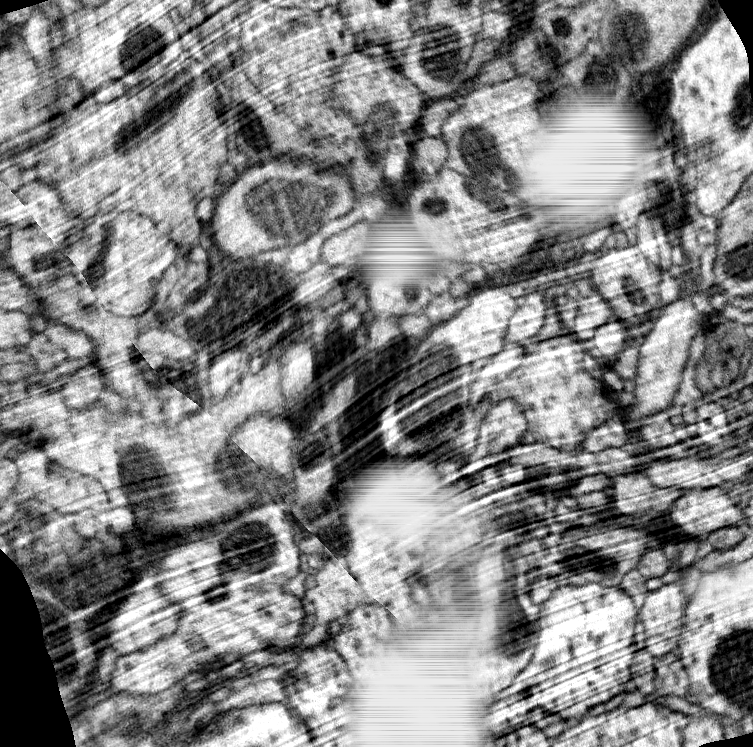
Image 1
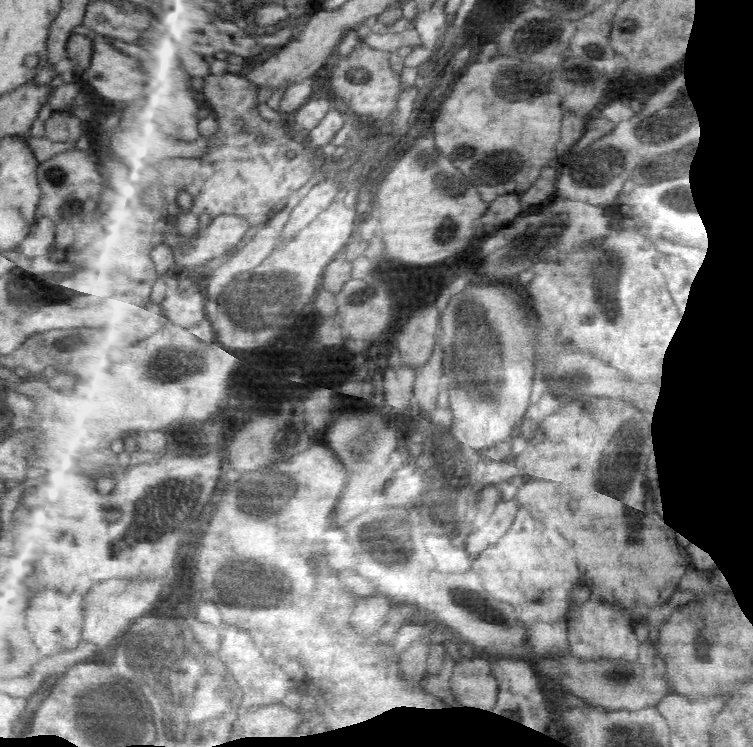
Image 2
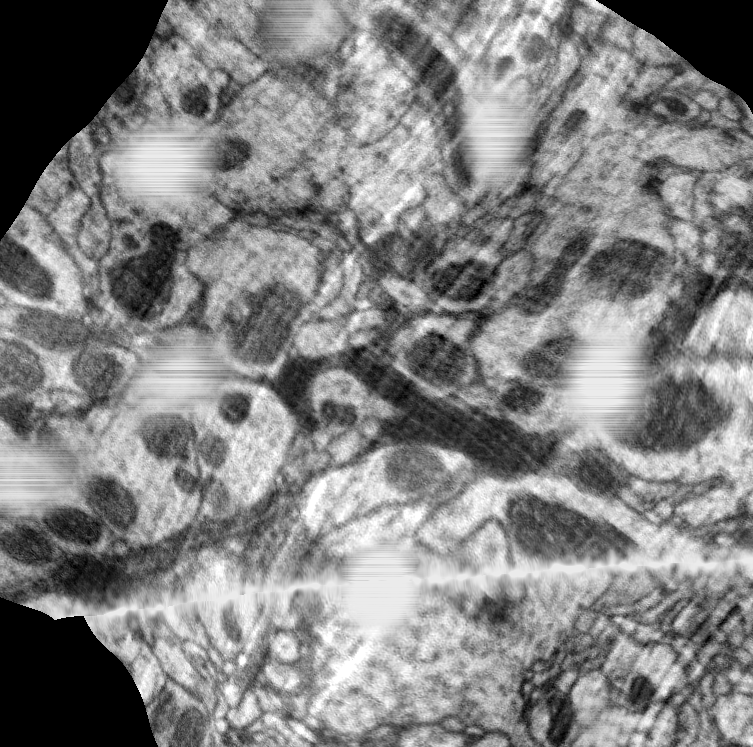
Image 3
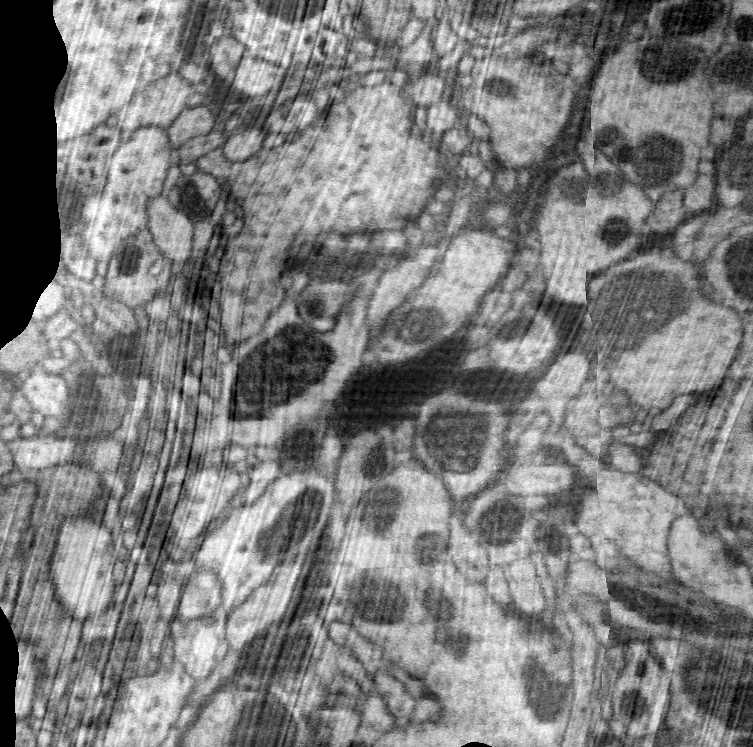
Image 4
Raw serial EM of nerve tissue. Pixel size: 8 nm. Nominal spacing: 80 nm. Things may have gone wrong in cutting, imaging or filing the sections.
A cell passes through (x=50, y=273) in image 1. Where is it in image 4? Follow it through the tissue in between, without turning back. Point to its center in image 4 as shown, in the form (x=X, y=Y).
(x=632, y=509)

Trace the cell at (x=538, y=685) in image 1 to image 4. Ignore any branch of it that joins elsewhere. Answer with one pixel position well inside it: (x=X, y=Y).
(x=137, y=171)

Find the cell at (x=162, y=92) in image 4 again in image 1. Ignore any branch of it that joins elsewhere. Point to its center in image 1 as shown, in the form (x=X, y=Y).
(x=662, y=611)

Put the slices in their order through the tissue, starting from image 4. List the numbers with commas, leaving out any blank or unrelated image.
4, 3, 2, 1

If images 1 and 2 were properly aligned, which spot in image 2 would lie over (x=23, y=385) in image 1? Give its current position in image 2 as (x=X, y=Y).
(x=384, y=680)

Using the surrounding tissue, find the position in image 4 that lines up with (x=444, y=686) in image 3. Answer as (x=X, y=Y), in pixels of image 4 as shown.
(x=314, y=172)

